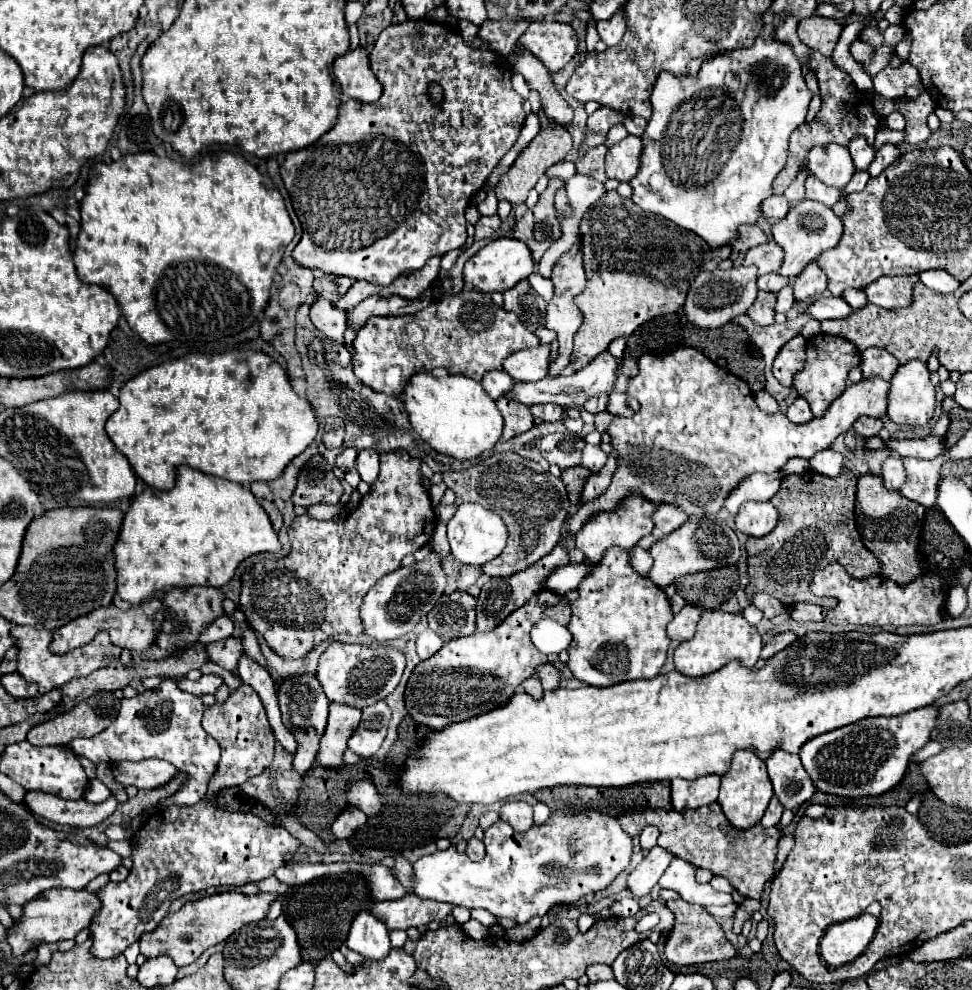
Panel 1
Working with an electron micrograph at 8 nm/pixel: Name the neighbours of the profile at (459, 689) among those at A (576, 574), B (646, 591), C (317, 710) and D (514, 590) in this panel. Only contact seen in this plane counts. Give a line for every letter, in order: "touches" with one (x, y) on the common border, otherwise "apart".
A: touches (555, 593)
B: touches (570, 611)
C: apart
D: touches (508, 614)

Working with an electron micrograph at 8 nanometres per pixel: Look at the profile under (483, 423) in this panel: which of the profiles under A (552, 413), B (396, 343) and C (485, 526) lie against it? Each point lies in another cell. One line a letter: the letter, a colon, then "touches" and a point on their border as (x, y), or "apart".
A: apart
B: touches (436, 368)
C: apart

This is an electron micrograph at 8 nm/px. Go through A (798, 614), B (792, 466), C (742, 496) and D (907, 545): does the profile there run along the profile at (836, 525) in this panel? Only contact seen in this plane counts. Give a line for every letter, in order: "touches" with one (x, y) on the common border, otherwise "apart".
A: touches (804, 602)
B: touches (797, 473)
C: touches (777, 489)
D: touches (860, 533)

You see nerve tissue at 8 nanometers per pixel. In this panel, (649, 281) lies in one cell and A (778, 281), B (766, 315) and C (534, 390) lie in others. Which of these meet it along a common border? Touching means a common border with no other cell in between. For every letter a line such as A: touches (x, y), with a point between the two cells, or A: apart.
A: apart
B: apart
C: touches (591, 360)

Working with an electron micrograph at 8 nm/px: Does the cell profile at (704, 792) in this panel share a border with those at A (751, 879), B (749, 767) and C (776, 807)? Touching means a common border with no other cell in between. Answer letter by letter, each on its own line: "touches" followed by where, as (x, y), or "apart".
A: touches (693, 808)
B: touches (718, 789)
C: apart

